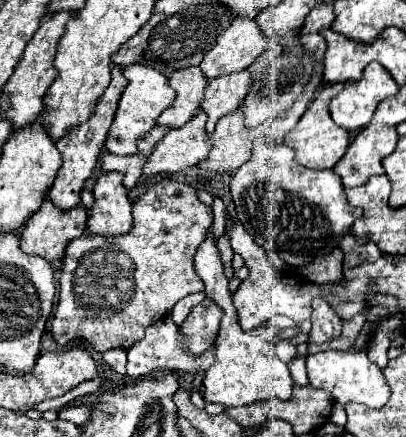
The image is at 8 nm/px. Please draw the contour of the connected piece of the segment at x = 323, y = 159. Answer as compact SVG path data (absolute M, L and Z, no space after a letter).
M326 84L324 88L320 88L320 92L316 94L316 98L310 102L310 106L306 108L306 112L302 114L302 118L298 120L296 128L290 130L284 136L284 144L294 148L296 152L296 160L312 170L324 170L324 168L334 168L334 164L344 156L346 148L348 148L348 132L340 130L338 126L334 126L332 118L330 118L330 110L328 104L330 100L342 90L342 84Z

